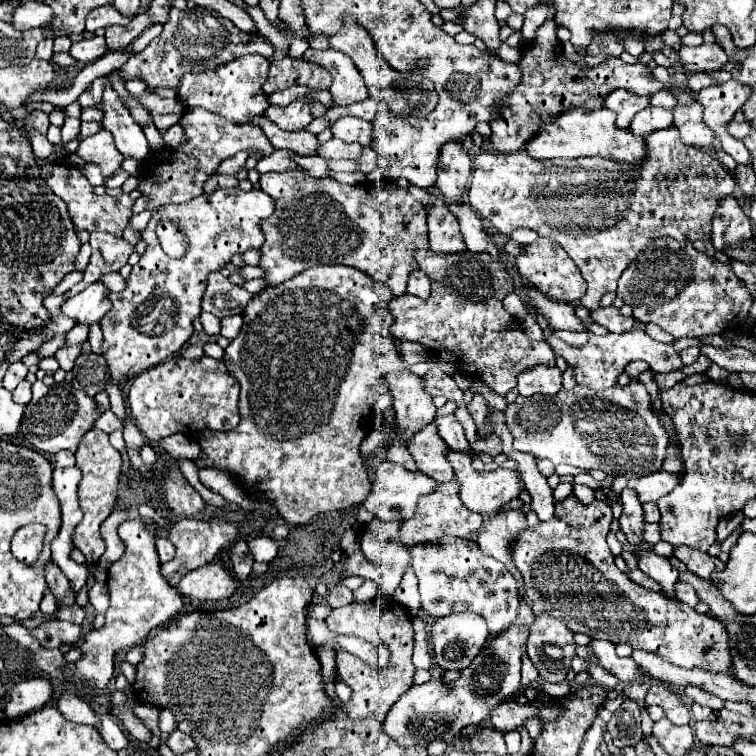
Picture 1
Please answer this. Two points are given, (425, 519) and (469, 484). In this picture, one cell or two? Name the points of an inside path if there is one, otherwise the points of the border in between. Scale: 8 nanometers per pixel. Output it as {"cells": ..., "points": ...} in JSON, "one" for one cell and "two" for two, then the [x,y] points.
{"cells":"two","points":[[453,481],[457,484],[459,489],[458,496],[465,509],[481,514],[486,518]]}

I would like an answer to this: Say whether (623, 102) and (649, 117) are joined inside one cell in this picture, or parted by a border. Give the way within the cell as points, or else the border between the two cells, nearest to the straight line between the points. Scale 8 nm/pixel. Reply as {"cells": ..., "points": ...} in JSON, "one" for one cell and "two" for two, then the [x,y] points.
{"cells":"two","points":[[629,129],[630,124],[634,119],[634,116],[638,112],[640,112],[640,110],[647,108],[649,105]]}

